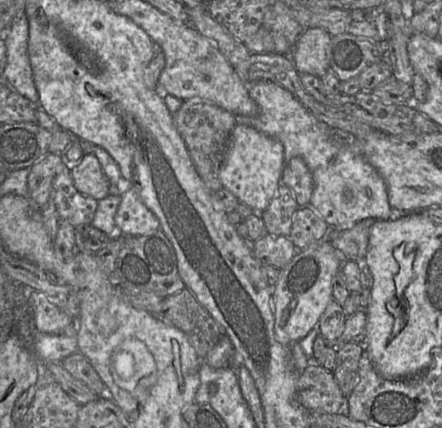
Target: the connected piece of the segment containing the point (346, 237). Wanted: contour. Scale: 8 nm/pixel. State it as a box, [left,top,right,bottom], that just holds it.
[327,218,376,265]

